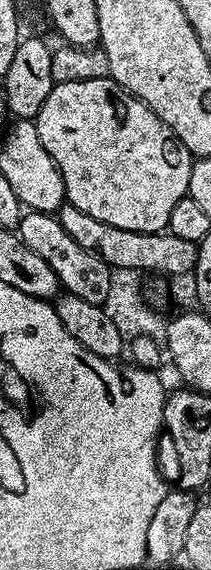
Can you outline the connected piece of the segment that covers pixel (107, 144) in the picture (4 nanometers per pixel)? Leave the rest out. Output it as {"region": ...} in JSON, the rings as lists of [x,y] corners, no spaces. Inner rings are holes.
{"region":[[[110,76],[73,80],[72,83],[56,83],[49,92],[49,100],[45,100],[45,104],[41,104],[41,112],[33,121],[45,150],[52,156],[52,160],[56,162],[60,174],[63,176],[66,201],[70,205],[81,208],[81,212],[89,212],[89,216],[93,216],[105,224],[113,224],[113,228],[141,232],[142,234],[158,234],[167,230],[169,216],[172,215],[177,200],[187,197],[193,156],[189,152],[189,148],[185,148],[185,144],[181,144],[178,136],[171,131],[169,124],[161,121],[141,99],[135,98],[130,91],[119,86]]]}

